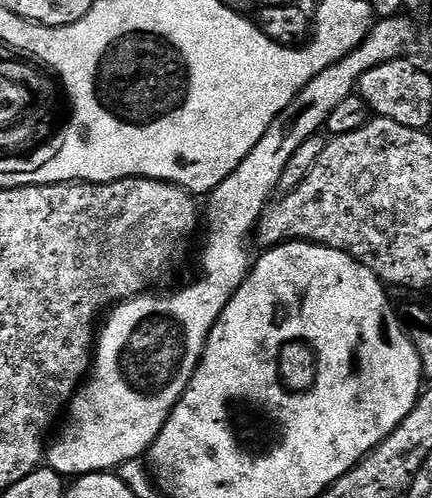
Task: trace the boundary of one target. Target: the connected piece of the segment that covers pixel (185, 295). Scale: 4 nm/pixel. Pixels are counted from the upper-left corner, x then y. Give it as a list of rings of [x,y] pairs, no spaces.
[[[406,16],[388,17],[374,22],[369,35],[345,59],[325,67],[321,75],[309,79],[305,87],[269,123],[269,131],[261,135],[257,147],[245,155],[245,159],[234,171],[226,177],[206,198],[205,225],[207,221],[207,242],[203,245],[203,274],[192,285],[184,287],[180,293],[163,293],[148,291],[140,296],[121,301],[106,314],[93,350],[93,364],[89,376],[81,388],[71,399],[71,404],[65,413],[67,426],[59,433],[59,438],[50,442],[45,453],[46,468],[67,479],[78,479],[85,473],[106,473],[118,470],[127,461],[138,461],[150,450],[157,439],[161,427],[169,419],[173,407],[185,395],[195,372],[199,370],[199,361],[207,346],[209,335],[229,299],[243,285],[253,264],[252,258],[247,258],[247,239],[256,232],[259,216],[267,208],[269,202],[276,196],[281,175],[297,149],[311,136],[318,134],[333,115],[334,109],[344,99],[349,99],[356,92],[361,75],[381,63],[400,60],[411,49],[415,41],[415,29],[406,21]]]

